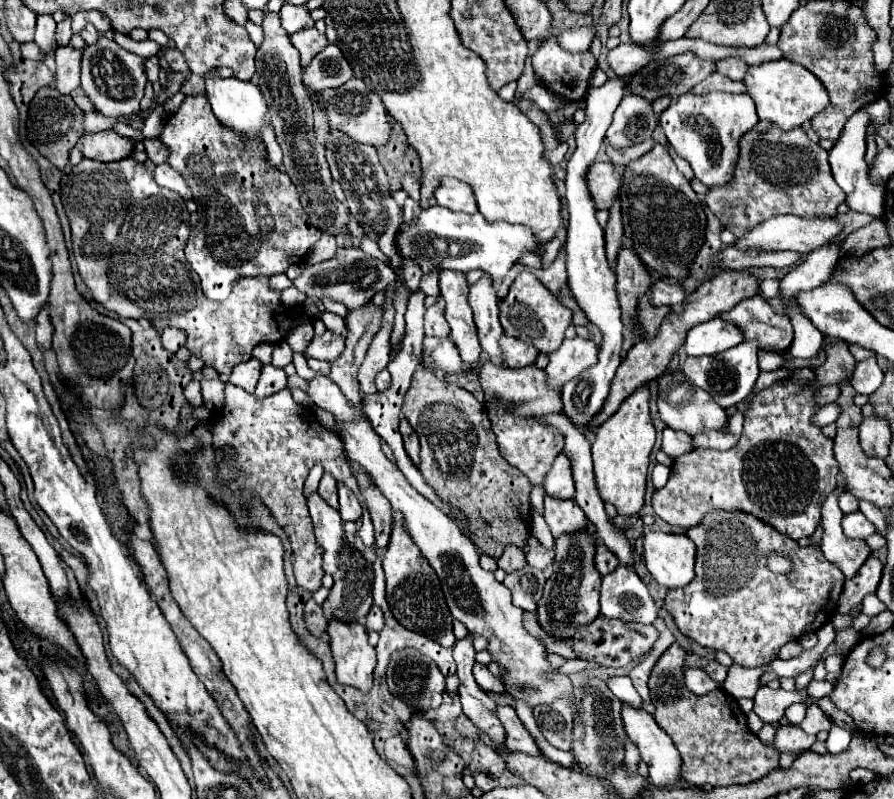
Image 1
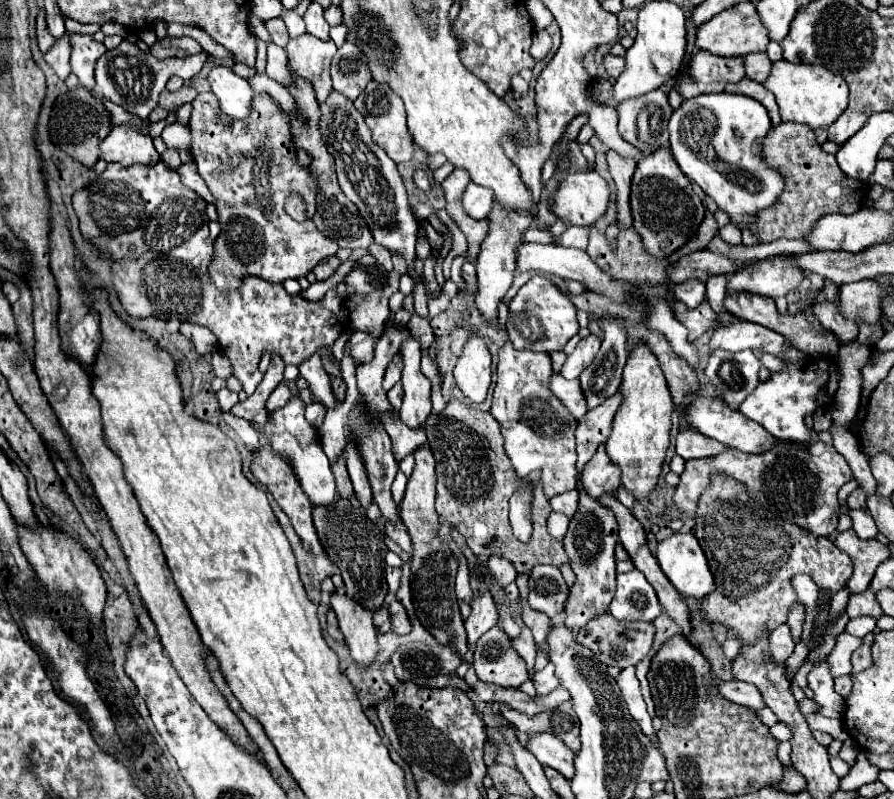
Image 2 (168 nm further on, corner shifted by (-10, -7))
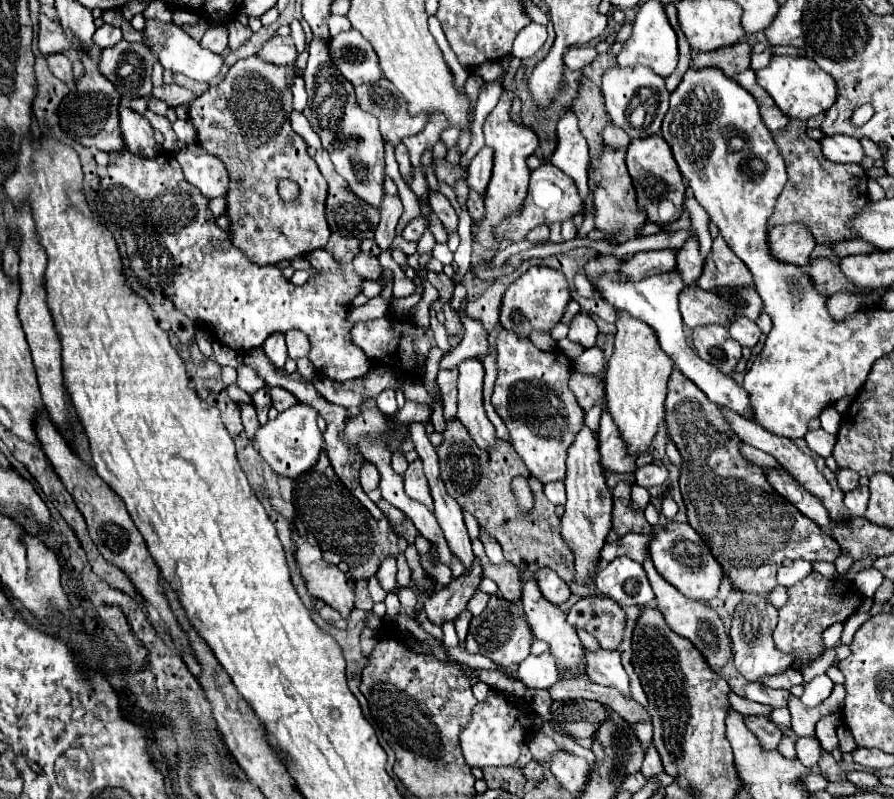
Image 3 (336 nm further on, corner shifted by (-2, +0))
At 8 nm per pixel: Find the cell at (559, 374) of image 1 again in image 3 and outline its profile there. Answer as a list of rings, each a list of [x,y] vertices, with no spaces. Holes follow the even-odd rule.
[[[579,312],[571,326],[569,326],[569,334],[567,334],[569,340],[581,344],[583,348],[591,348],[595,346],[595,338],[597,338],[597,326],[595,322],[585,314],[585,312]]]

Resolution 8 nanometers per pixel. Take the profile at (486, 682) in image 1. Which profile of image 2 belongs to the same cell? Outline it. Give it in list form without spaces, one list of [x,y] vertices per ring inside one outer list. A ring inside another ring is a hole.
[[[499,625],[479,637],[473,653],[473,669],[481,681],[517,689],[529,679],[525,659],[511,647],[511,637]]]

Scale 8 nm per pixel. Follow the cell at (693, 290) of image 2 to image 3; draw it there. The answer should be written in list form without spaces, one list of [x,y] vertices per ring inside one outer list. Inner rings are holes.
[[[691,238],[681,250],[679,250],[679,256],[677,256],[677,270],[683,278],[683,284],[687,288],[691,286],[697,286],[697,280],[701,276],[701,270],[703,270],[703,258],[699,256],[699,242],[697,238]]]

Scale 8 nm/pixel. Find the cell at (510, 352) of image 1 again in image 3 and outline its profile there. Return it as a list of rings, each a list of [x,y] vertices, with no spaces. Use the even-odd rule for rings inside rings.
[[[501,330],[497,336],[497,380],[491,396],[495,412],[509,428],[511,446],[541,484],[563,480],[567,448],[583,424],[583,410],[567,392],[571,360],[561,352],[543,352],[529,338]]]

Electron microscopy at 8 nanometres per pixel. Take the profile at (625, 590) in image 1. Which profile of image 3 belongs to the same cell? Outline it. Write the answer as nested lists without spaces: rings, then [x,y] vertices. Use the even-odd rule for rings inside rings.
[[[617,558],[601,568],[595,586],[621,606],[649,606],[655,600],[643,566],[629,558]]]

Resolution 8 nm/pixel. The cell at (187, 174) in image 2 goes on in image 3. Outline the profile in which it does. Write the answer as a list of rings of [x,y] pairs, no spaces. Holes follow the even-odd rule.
[[[187,144],[183,150],[175,154],[175,160],[181,164],[185,180],[197,186],[203,196],[225,196],[227,170],[219,158],[203,152],[197,144]]]

